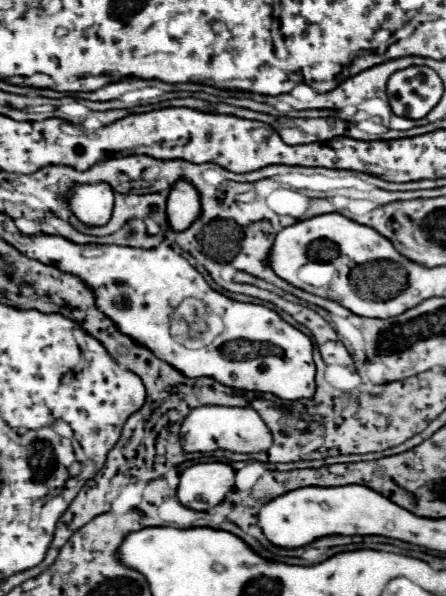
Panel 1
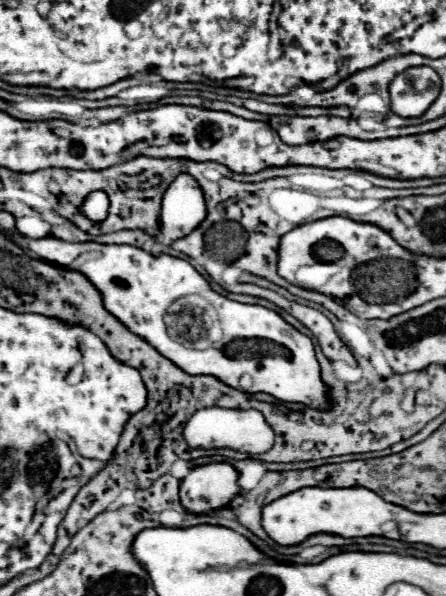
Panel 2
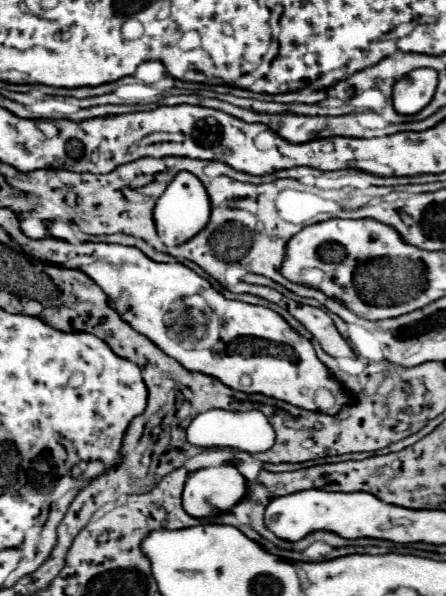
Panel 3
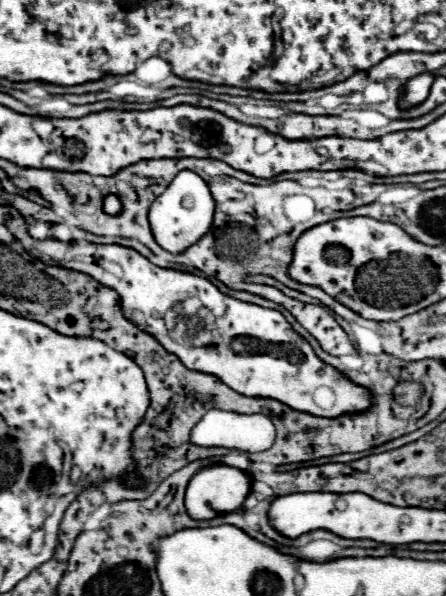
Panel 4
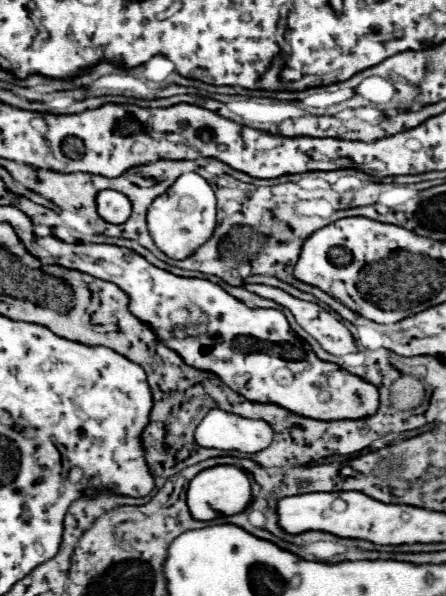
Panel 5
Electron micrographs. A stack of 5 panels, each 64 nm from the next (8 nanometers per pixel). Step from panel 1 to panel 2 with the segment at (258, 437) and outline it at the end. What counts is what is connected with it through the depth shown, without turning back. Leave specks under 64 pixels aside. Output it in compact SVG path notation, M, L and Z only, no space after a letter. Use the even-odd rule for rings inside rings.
M204 408L198 410L184 428L184 440L190 448L232 448L242 450L250 456L266 452L274 444L274 432L256 410L226 410L226 408Z

